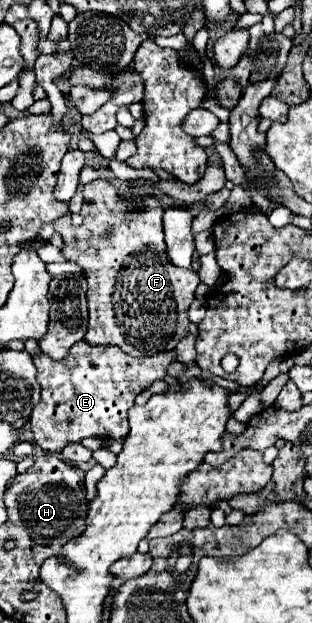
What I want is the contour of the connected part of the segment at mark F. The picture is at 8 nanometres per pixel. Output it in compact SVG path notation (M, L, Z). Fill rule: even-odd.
M106 180L88 182L82 192L84 192L84 206L82 206L82 212L80 212L80 214L84 216L82 226L74 228L74 226L70 226L70 224L60 224L60 222L56 222L54 228L56 228L56 232L60 232L62 238L64 238L64 248L62 248L64 256L66 256L68 260L80 264L80 266L84 268L84 274L86 274L86 280L88 280L88 310L90 310L90 318L88 318L88 332L86 332L84 340L86 340L90 346L118 346L118 348L122 348L122 352L126 352L126 354L130 354L130 356L138 356L138 358L142 358L142 356L154 356L154 354L160 354L160 352L174 350L176 344L188 334L188 324L190 324L190 320L188 320L188 308L190 308L190 304L192 304L192 300L194 300L194 292L196 292L196 288L198 288L198 284L200 284L200 278L198 278L198 274L194 274L192 270L172 268L172 264L168 264L168 256L166 256L166 252L164 252L164 232L162 232L162 214L164 214L164 210L162 210L162 206L160 206L160 200L154 198L154 196L146 196L146 198L142 200L142 210L130 212L130 210L128 210L128 202L132 202L132 200L122 200L122 198L116 194L116 188L114 188L110 182L106 182Z

